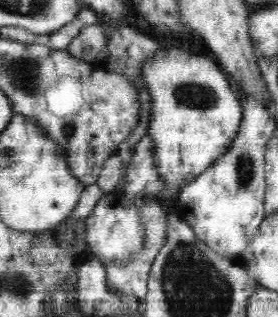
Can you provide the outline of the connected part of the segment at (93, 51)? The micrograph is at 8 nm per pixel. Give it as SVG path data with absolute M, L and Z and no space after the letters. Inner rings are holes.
M99 22L81 29L67 49L75 58L93 63L93 60L103 50L107 41L104 25Z

